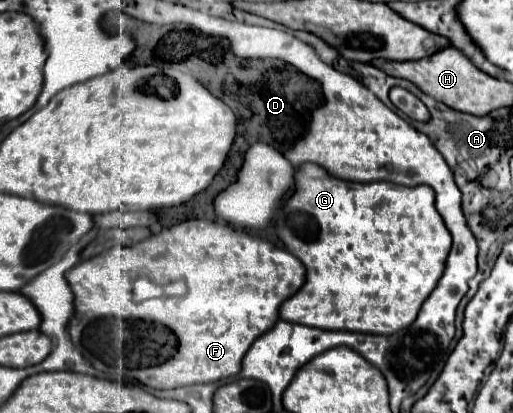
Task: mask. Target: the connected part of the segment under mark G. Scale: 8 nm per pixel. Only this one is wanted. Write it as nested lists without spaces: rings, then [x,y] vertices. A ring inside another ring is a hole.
[[[304,163],[296,171],[296,189],[288,197],[288,201],[284,201],[284,207],[280,209],[280,217],[276,217],[276,225],[274,227],[276,227],[278,237],[288,247],[288,251],[292,255],[296,255],[304,263],[304,267],[306,267],[306,281],[300,287],[300,291],[296,291],[290,299],[286,299],[282,303],[282,307],[280,307],[280,319],[290,321],[290,323],[308,325],[308,327],[318,327],[318,329],[330,329],[330,331],[358,331],[358,333],[392,335],[392,333],[400,331],[400,329],[408,327],[416,319],[422,303],[428,299],[428,295],[438,285],[438,281],[440,281],[440,277],[444,273],[446,257],[448,257],[450,247],[452,247],[452,235],[446,229],[440,213],[434,207],[434,191],[428,185],[404,187],[404,185],[394,185],[394,183],[386,183],[386,181],[352,183],[352,181],[344,181],[344,179],[338,179],[338,177],[328,175],[324,167],[314,165],[314,163]]]

